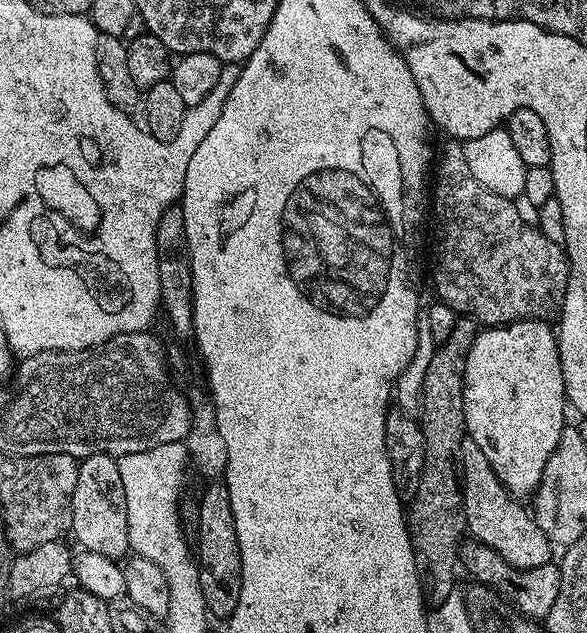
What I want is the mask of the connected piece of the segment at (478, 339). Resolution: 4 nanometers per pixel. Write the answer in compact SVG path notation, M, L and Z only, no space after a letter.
M516 323L484 328L476 335L465 363L463 414L466 436L481 447L497 479L516 499L523 499L526 493L528 496L538 489L545 463L549 455L553 455L565 428L563 405L565 409L567 392L561 371L557 333L549 326L547 323Z

